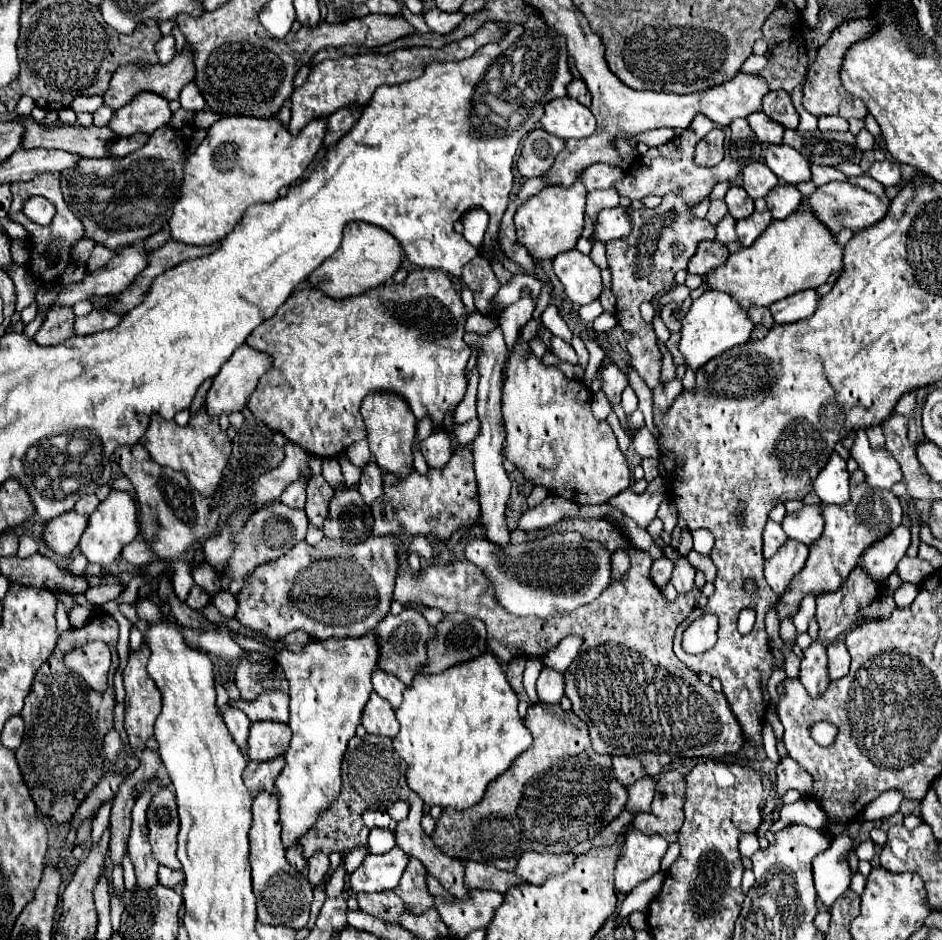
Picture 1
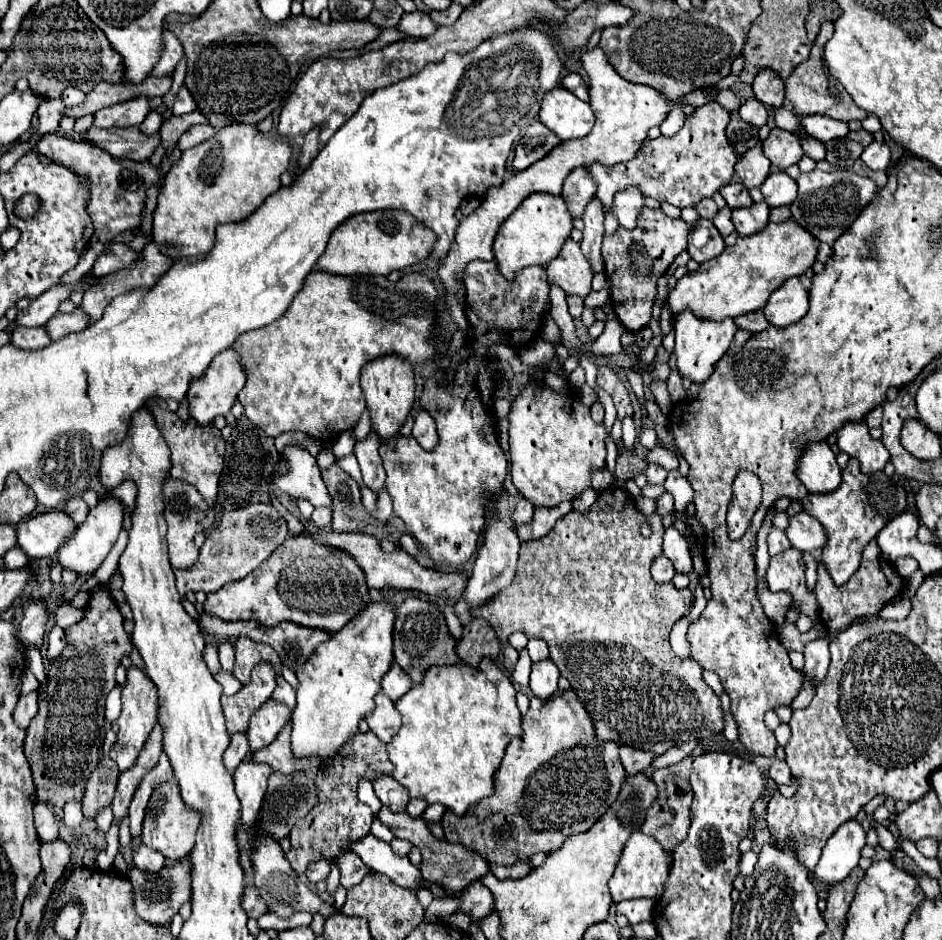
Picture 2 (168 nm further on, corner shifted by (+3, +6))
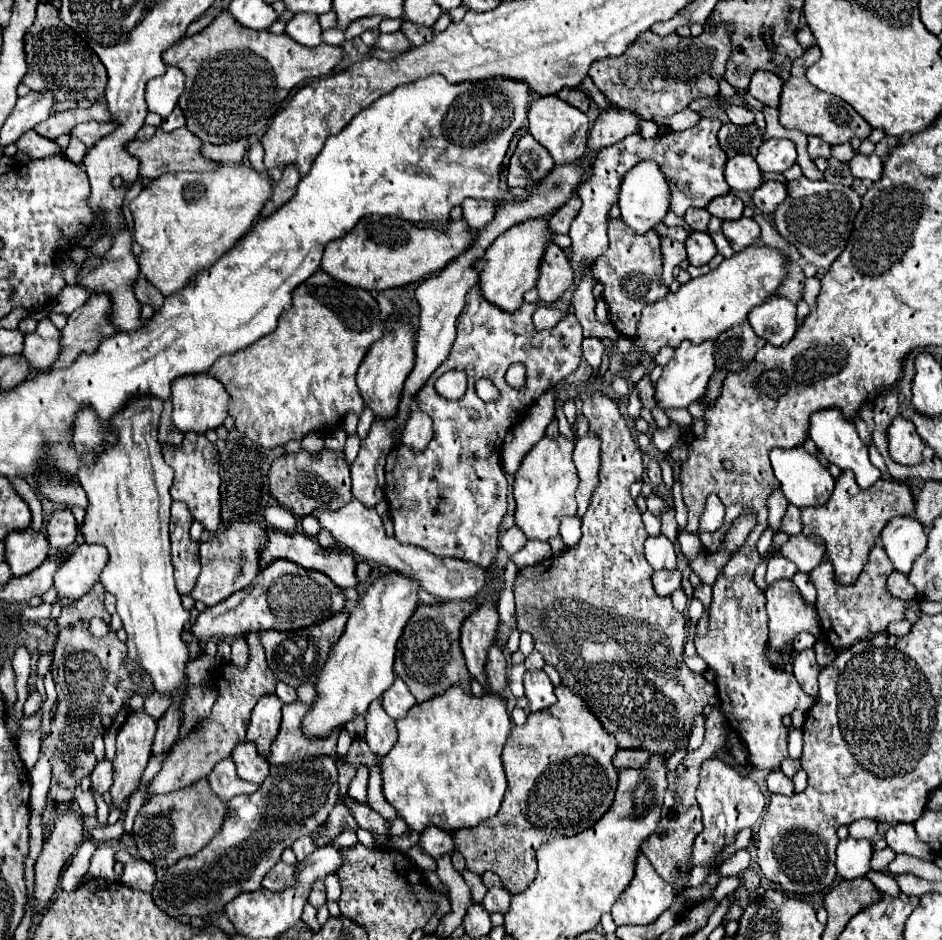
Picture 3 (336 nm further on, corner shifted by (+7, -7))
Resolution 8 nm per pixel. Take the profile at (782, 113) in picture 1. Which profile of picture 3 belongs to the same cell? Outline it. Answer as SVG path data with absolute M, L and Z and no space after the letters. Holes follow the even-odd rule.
M755 72L749 84L749 94L759 102L763 102L765 106L779 108L781 86L783 86L783 80L779 80L779 76L775 76L773 72Z

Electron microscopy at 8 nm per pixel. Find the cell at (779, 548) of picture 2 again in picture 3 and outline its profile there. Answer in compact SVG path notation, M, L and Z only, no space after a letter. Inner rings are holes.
M775 554L771 560L769 560L769 568L767 568L767 582L773 584L775 580L781 580L781 578L793 578L793 574L797 572L795 564L787 558L783 558L781 554Z

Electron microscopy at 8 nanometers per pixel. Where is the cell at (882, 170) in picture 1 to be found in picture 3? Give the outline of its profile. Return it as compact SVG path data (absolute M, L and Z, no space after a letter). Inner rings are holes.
M857 154L849 162L849 166L851 166L851 172L855 178L869 180L869 182L877 182L881 178L881 172L883 172L883 162L877 154L869 154L869 156Z

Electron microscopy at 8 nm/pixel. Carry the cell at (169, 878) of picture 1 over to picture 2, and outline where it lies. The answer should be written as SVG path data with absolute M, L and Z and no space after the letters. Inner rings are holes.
M139 845L133 853L133 863L135 867L139 867L141 871L149 871L149 873L157 873L165 867L165 857L159 851L151 851L145 845Z

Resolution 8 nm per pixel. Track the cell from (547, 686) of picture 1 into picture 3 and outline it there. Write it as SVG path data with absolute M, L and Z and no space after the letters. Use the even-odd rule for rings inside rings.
M543 670L525 672L523 684L525 684L525 696L529 700L531 712L545 710L547 706L553 706L557 702L555 694L553 694L553 684Z

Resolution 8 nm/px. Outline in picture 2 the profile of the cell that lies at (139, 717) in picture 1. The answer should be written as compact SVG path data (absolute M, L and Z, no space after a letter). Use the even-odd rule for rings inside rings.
M139 667L127 669L127 685L121 693L121 701L123 701L123 709L121 709L121 715L117 719L119 733L117 733L115 747L111 749L111 759L117 763L119 771L123 773L123 771L131 769L131 763L135 763L135 759L139 757L139 751L143 749L143 743L147 741L149 733L153 731L153 727L157 723L155 715L159 711L159 699L157 699L155 683L151 683L151 679Z

